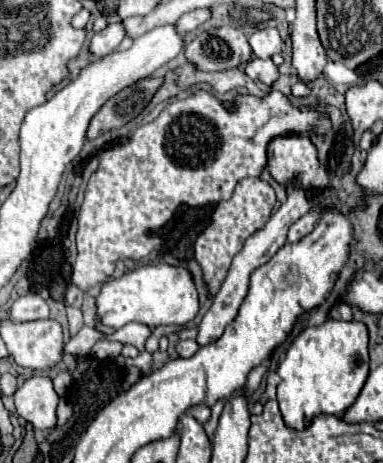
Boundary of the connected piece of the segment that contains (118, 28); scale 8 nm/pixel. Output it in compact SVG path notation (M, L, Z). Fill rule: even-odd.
M108 24L102 32L96 32L92 36L88 50L90 50L90 54L104 58L116 50L116 46L122 42L122 38L124 38L122 24Z

